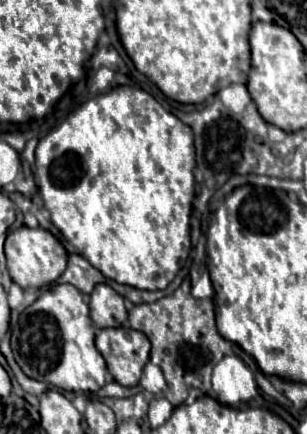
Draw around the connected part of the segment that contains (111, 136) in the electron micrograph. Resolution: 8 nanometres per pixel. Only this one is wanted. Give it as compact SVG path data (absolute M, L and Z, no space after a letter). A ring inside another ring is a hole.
M117 86L109 92L103 92L95 96L93 100L79 106L69 118L57 126L53 132L49 132L45 138L39 140L35 150L35 178L41 192L41 198L45 202L45 208L51 214L51 222L59 228L59 232L79 250L83 258L87 258L105 278L111 278L119 284L129 284L139 290L165 290L167 284L177 276L183 258L187 250L191 248L191 236L189 236L189 216L191 216L191 202L195 196L195 146L193 146L193 130L183 124L177 116L167 112L151 94L147 94L141 88L133 86Z

